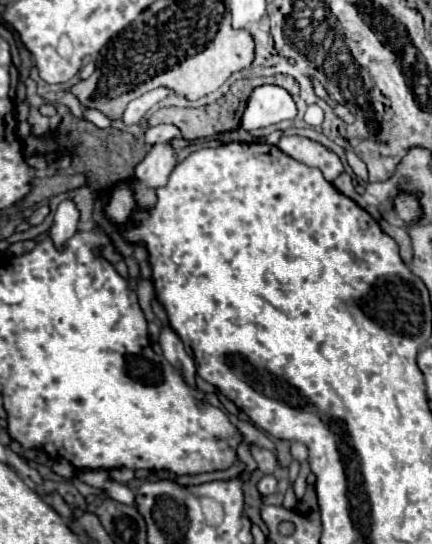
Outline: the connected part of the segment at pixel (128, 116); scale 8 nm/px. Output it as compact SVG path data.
M156 88L156 90L152 90L152 92L146 92L144 96L132 100L132 102L128 104L124 116L122 116L124 124L126 124L126 126L140 124L140 120L144 118L144 114L150 112L150 108L156 106L156 104L158 104L162 98L166 98L166 96L170 96L170 92L168 92L166 88Z

